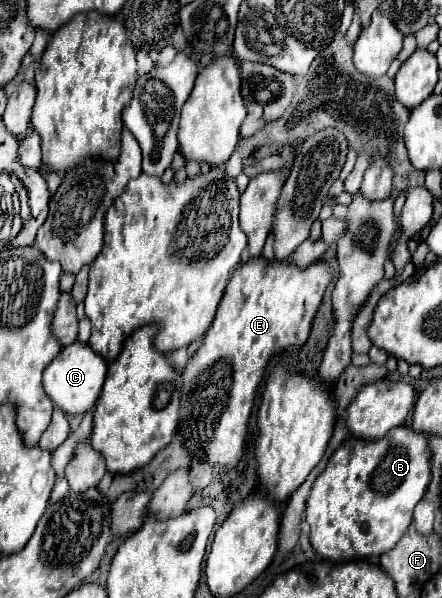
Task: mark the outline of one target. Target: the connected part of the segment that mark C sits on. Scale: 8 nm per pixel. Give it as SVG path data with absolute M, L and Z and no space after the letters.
M79 341L61 349L61 353L51 361L51 365L43 373L43 387L49 399L67 415L83 415L95 407L95 401L101 395L103 381L107 375L107 361L93 353L89 345Z

